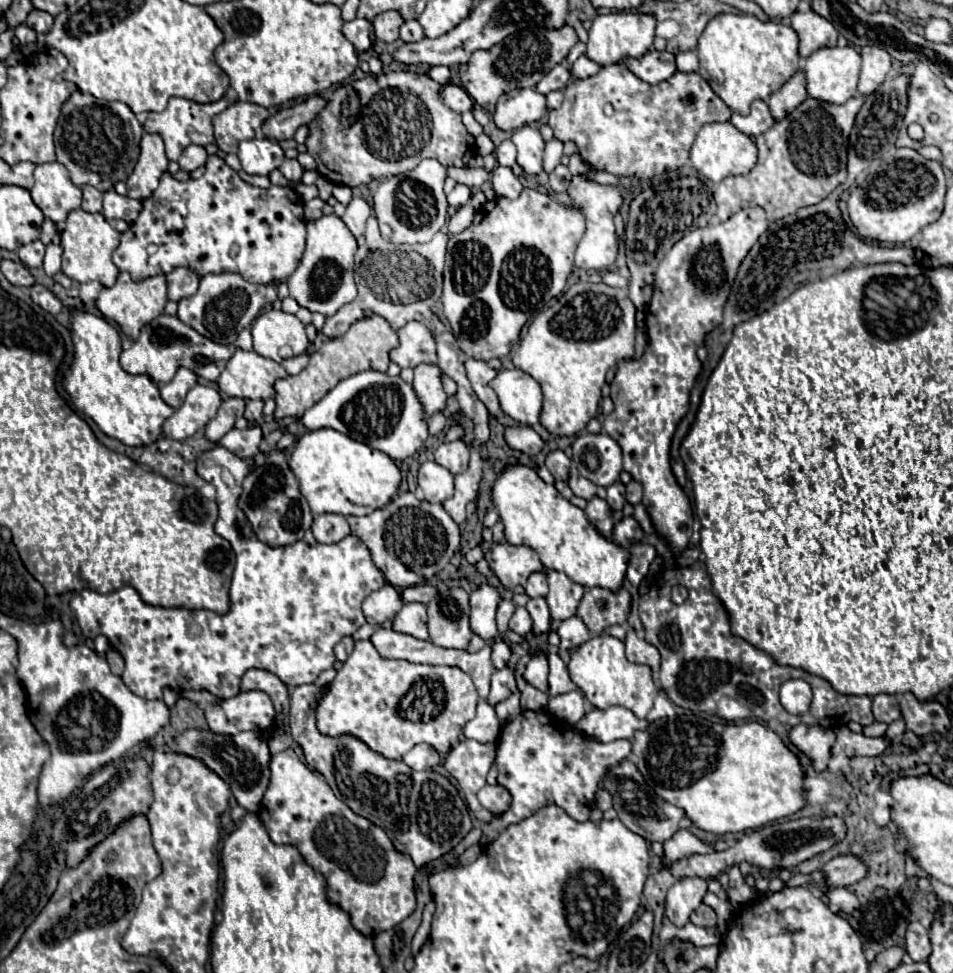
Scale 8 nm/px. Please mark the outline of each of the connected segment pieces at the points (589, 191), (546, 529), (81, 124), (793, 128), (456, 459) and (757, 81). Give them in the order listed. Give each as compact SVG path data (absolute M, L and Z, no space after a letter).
M573 176L567 192L573 200L573 206L583 212L585 226L587 226L585 234L577 246L575 264L583 270L603 270L603 268L611 266L615 262L615 256L617 256L617 236L615 236L613 218L623 204L619 190L613 186L603 186L603 184L591 182L591 180L583 180L583 176Z
M525 464L505 466L491 486L491 504L505 526L507 542L513 546L533 548L547 570L565 572L571 580L589 588L621 588L629 560L627 550L597 534L585 512L565 500L555 486L545 484L535 468Z
M75 90L63 104L55 128L55 154L57 162L69 170L71 182L77 186L95 186L101 192L111 190L119 180L127 180L139 158L139 136L143 134L137 124L133 132L135 114L123 102L109 102Z
M857 94L849 102L841 106L833 106L827 102L817 102L815 98L807 98L801 106L797 106L787 118L775 122L767 132L759 134L755 138L755 144L759 148L759 162L747 176L729 176L723 182L715 186L715 202L717 202L717 216L719 220L731 218L741 208L749 206L761 206L767 212L767 220L775 222L789 214L795 214L799 208L811 206L827 198L839 184L845 182L847 176L847 144L849 134L855 122L855 116L859 108L863 106L863 96Z
M463 440L443 442L435 450L435 462L445 466L451 474L461 474L469 464L469 446Z
M719 14L699 38L699 74L733 112L745 116L753 100L767 100L799 70L797 44L799 38L791 26L761 22L749 14Z

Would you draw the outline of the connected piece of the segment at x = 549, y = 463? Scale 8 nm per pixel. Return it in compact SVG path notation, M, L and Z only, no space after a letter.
M555 450L547 456L545 460L545 466L549 468L549 472L553 474L555 480L563 480L567 482L569 480L569 468L571 468L571 460L561 452L561 450Z

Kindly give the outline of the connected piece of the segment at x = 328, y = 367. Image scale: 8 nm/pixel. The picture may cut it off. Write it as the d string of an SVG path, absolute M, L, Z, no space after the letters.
M371 316L355 322L341 338L327 340L319 350L311 354L311 360L307 368L303 368L297 376L287 376L285 380L275 382L275 418L281 420L283 416L293 416L301 418L305 410L309 410L313 404L317 404L337 382L345 380L347 376L353 376L363 370L377 370L377 372L387 372L389 368L389 350L399 344L397 332L387 324L385 318L381 316Z

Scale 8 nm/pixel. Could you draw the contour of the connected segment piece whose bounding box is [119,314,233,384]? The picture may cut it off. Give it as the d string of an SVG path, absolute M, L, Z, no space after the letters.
M161 314L149 326L143 326L141 336L137 342L133 342L131 350L123 350L121 354L121 368L129 374L145 374L149 376L155 384L165 384L169 378L173 378L177 368L187 368L191 370L199 380L205 382L215 382L219 374L225 370L225 364L233 352L227 346L209 342L209 338L197 334L191 326L185 326L177 316L167 316Z

